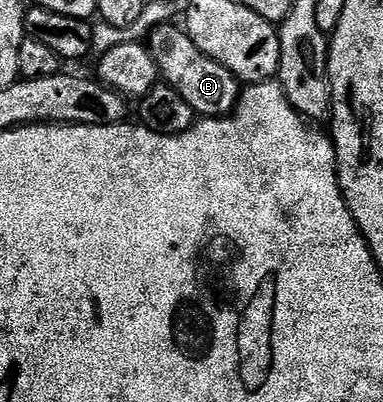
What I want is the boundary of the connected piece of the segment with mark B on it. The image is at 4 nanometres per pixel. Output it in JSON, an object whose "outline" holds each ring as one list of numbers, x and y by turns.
{"outline":[[181,25,158,26,150,34,148,39,150,55,156,60,161,81,171,86,188,104,192,104,195,115,202,118,224,118,233,115,238,107,238,100,242,97,243,87,224,64,212,60,192,40,192,36,186,33]]}

